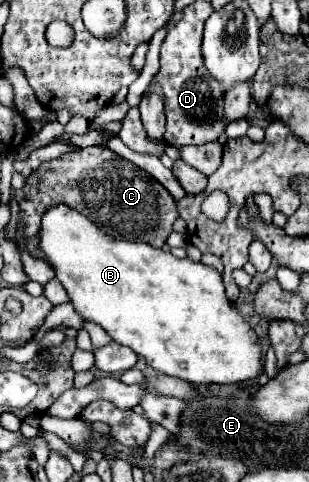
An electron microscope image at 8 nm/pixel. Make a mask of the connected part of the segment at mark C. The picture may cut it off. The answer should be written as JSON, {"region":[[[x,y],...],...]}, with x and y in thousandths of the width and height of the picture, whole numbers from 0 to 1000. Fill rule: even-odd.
{"region":[[[304,303],[136,336],[123,353],[91,365],[84,386],[52,398],[52,415],[78,440],[84,506],[104,531],[117,531],[117,481],[129,477],[129,448],[142,444],[142,432],[188,419],[246,432],[356,490],[479,502],[505,515],[537,506],[557,465],[576,452],[570,415],[511,373],[440,349],[427,336],[375,324],[350,307]]]}

